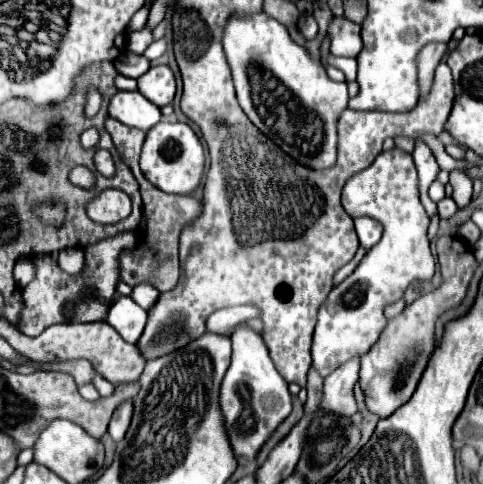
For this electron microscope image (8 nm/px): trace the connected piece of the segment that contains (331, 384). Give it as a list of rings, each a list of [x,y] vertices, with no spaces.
[[[354,356],[324,380],[324,400],[322,400],[324,410],[346,416],[358,412],[358,404],[354,398],[354,384],[358,382],[358,370],[360,358]]]

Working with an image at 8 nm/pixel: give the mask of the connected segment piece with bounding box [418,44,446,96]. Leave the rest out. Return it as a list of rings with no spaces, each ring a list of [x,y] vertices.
[[[428,44],[420,52],[418,76],[420,76],[420,94],[422,96],[424,96],[424,92],[428,92],[430,84],[432,84],[432,72],[434,72],[436,64],[442,60],[444,52],[446,52],[446,44]]]

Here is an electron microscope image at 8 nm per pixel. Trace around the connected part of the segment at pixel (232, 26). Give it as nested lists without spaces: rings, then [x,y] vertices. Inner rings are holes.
[[[266,12],[232,14],[222,36],[236,98],[250,122],[304,166],[322,170],[336,162],[336,120],[348,106],[346,82],[332,82],[318,58],[296,44],[286,26]]]

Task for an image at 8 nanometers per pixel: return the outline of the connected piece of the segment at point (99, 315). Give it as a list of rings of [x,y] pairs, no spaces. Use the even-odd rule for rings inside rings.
[[[122,232],[120,236],[114,236],[112,240],[104,240],[100,244],[88,246],[86,252],[86,264],[84,274],[70,276],[58,268],[50,255],[38,255],[34,260],[36,266],[36,278],[30,282],[22,296],[24,296],[24,310],[20,316],[20,332],[26,336],[38,336],[42,334],[48,324],[60,324],[60,322],[98,322],[104,320],[108,314],[108,308],[112,304],[112,298],[116,294],[116,286],[120,282],[120,252],[134,250],[136,248],[136,234],[134,232]]]

